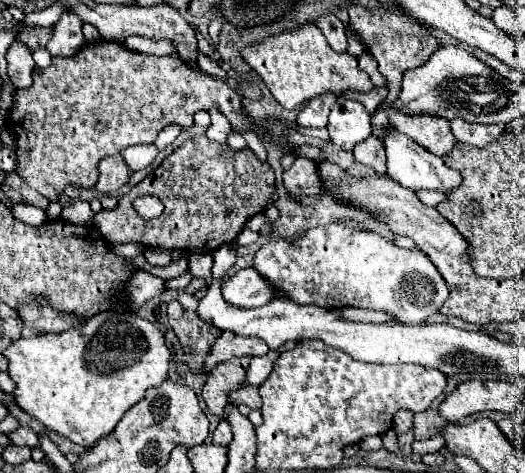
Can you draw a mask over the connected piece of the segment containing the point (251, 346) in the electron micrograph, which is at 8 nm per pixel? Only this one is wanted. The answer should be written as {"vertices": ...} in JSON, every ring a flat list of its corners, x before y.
{"vertices":[[222,332,218,340,210,346,202,370,204,374,210,374,210,370,220,362,226,362,230,358,242,358,242,356,262,356,268,350,270,348,266,346,266,342,262,342,262,338,258,336,240,336,240,334]]}

